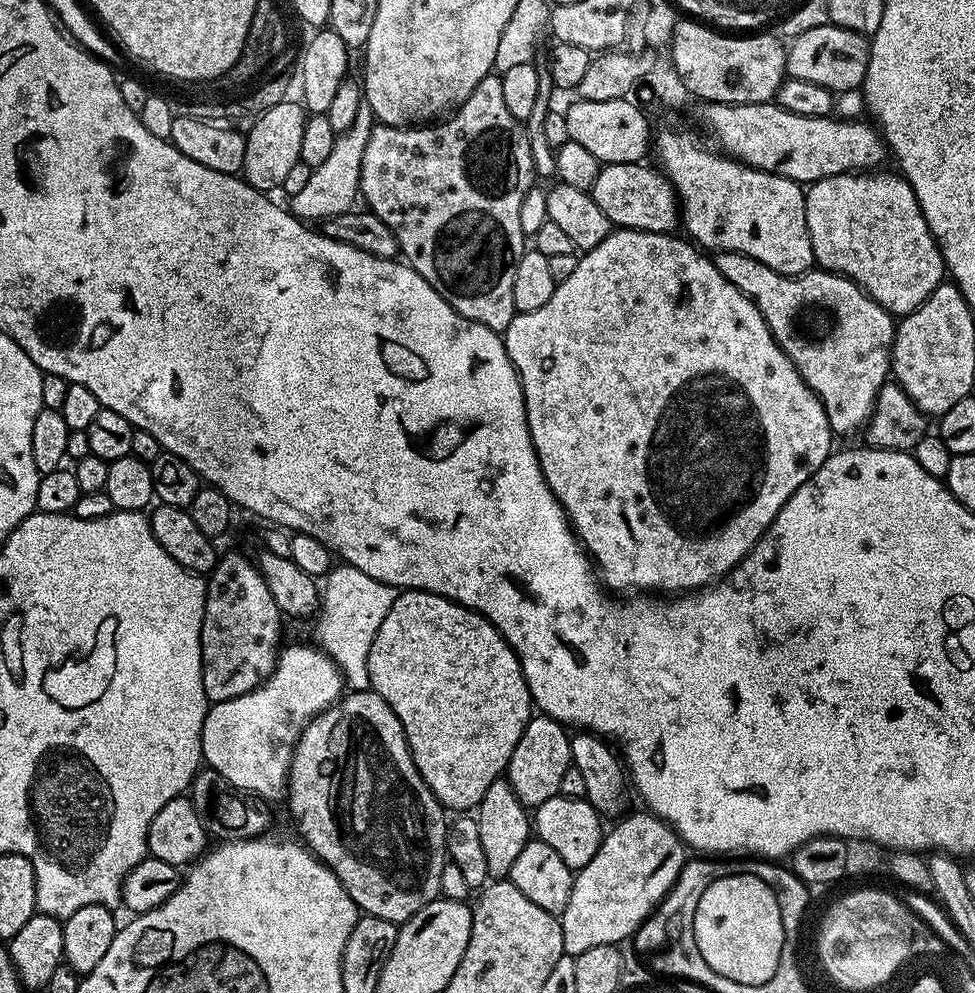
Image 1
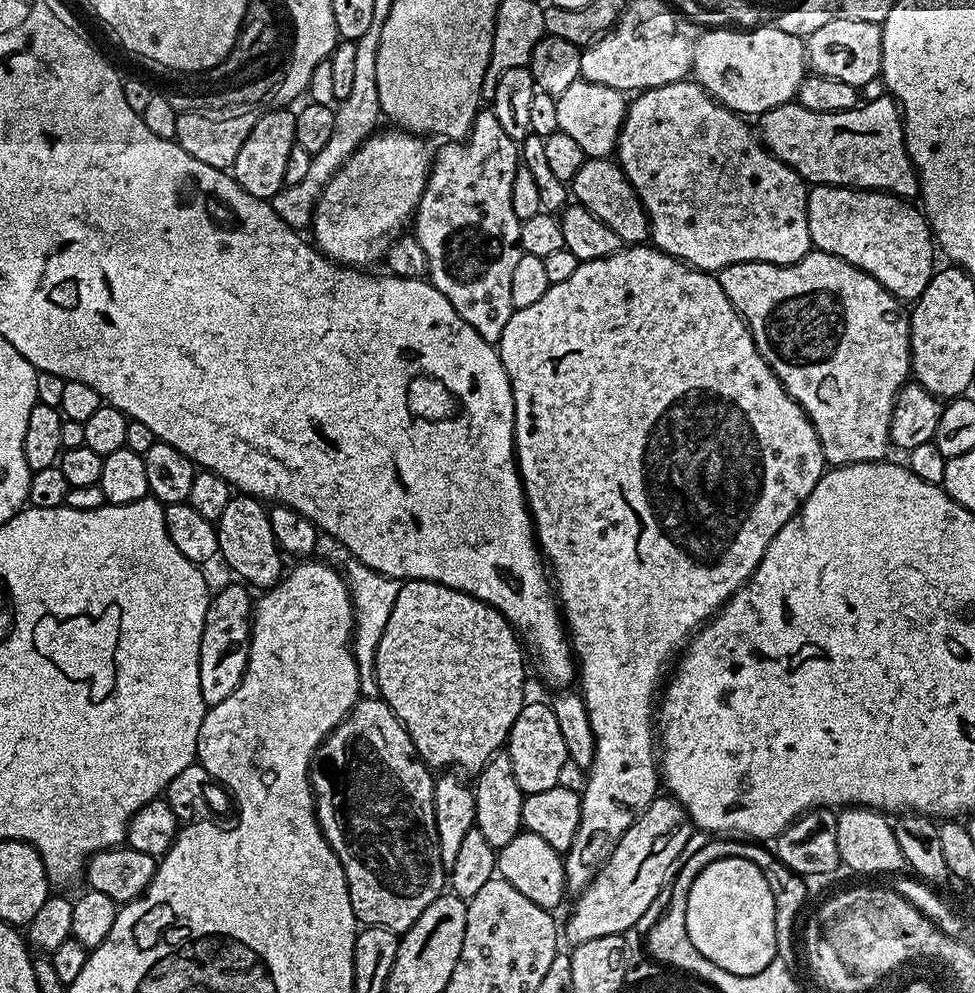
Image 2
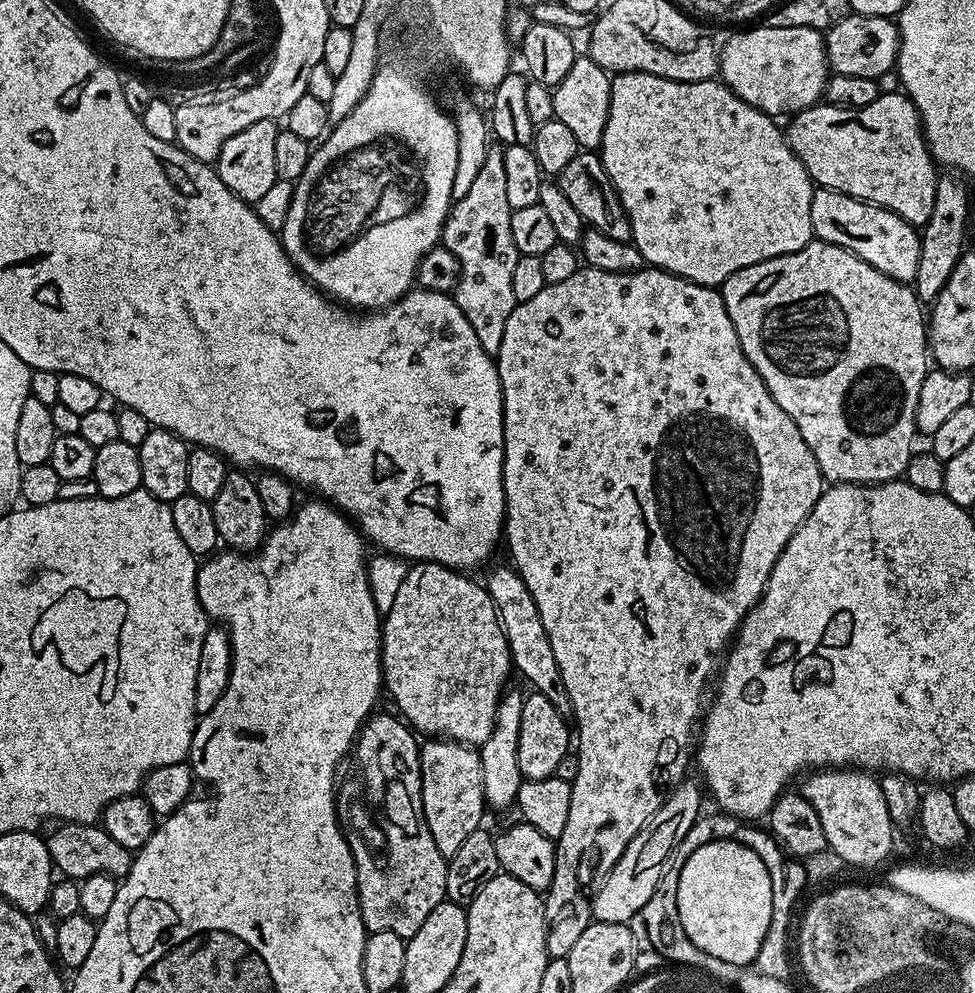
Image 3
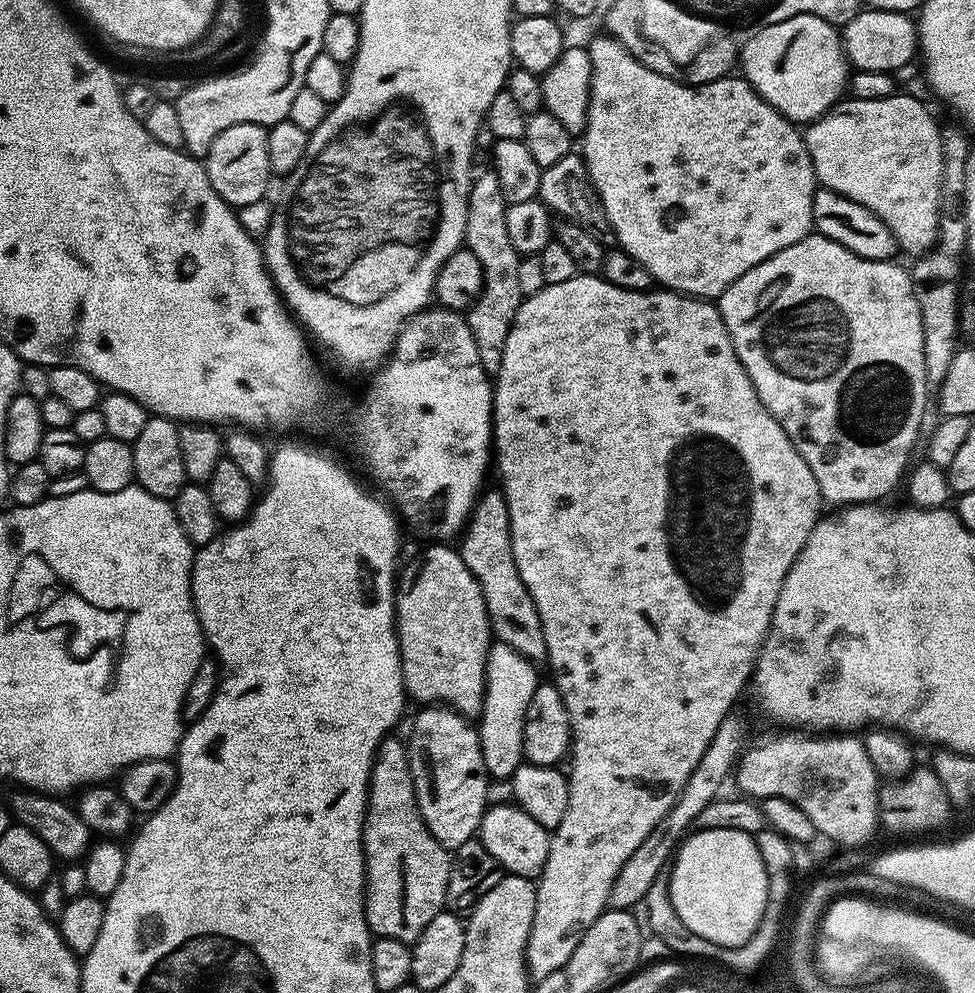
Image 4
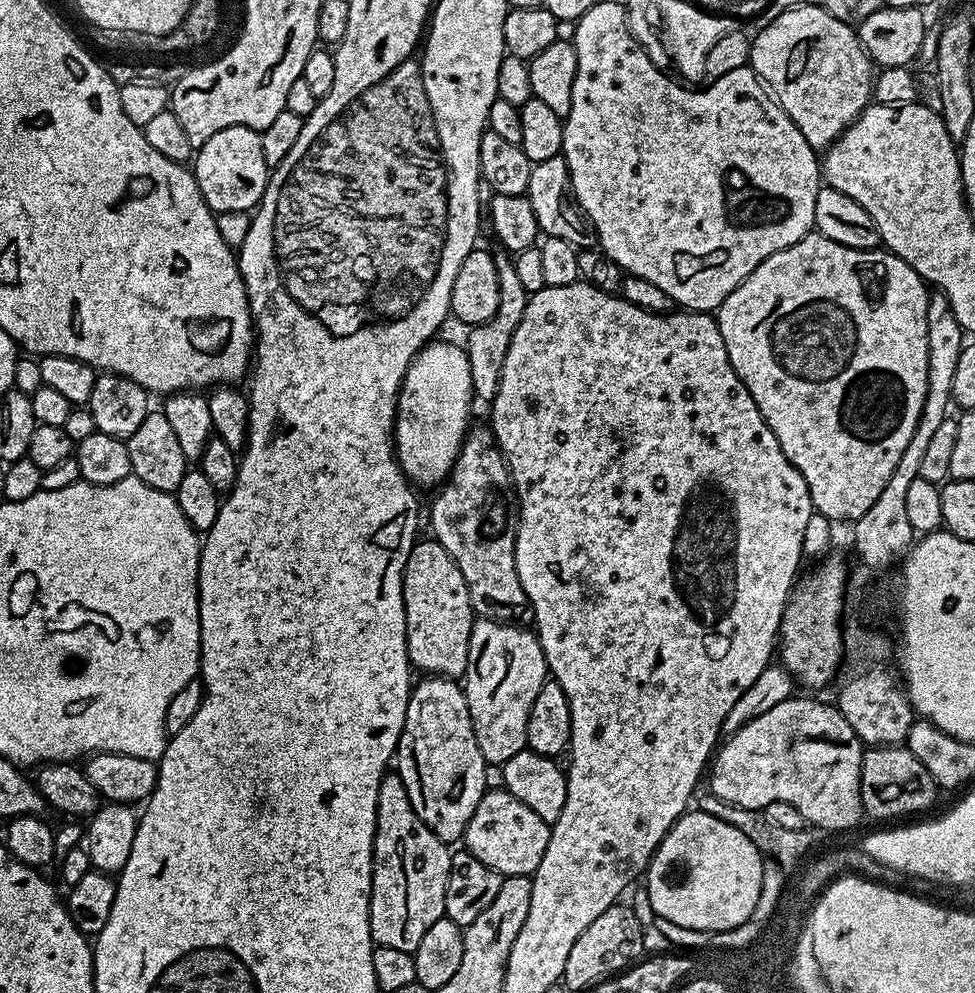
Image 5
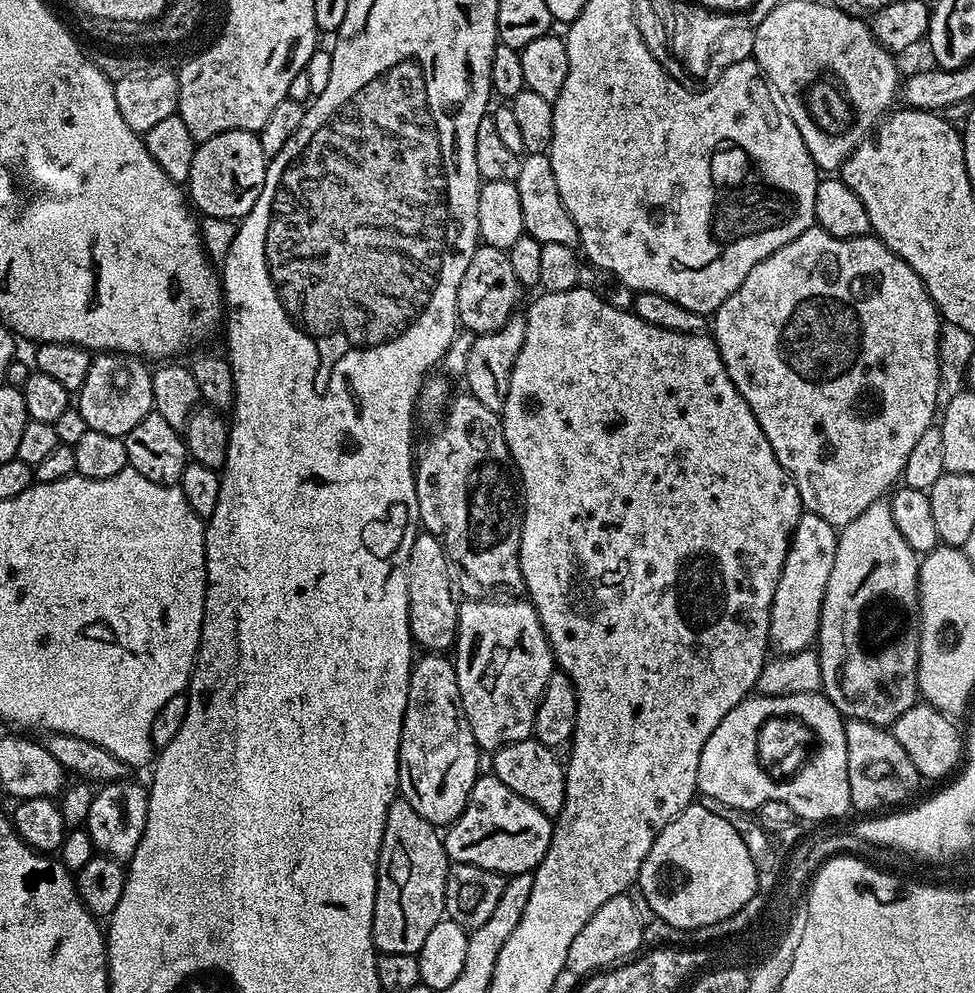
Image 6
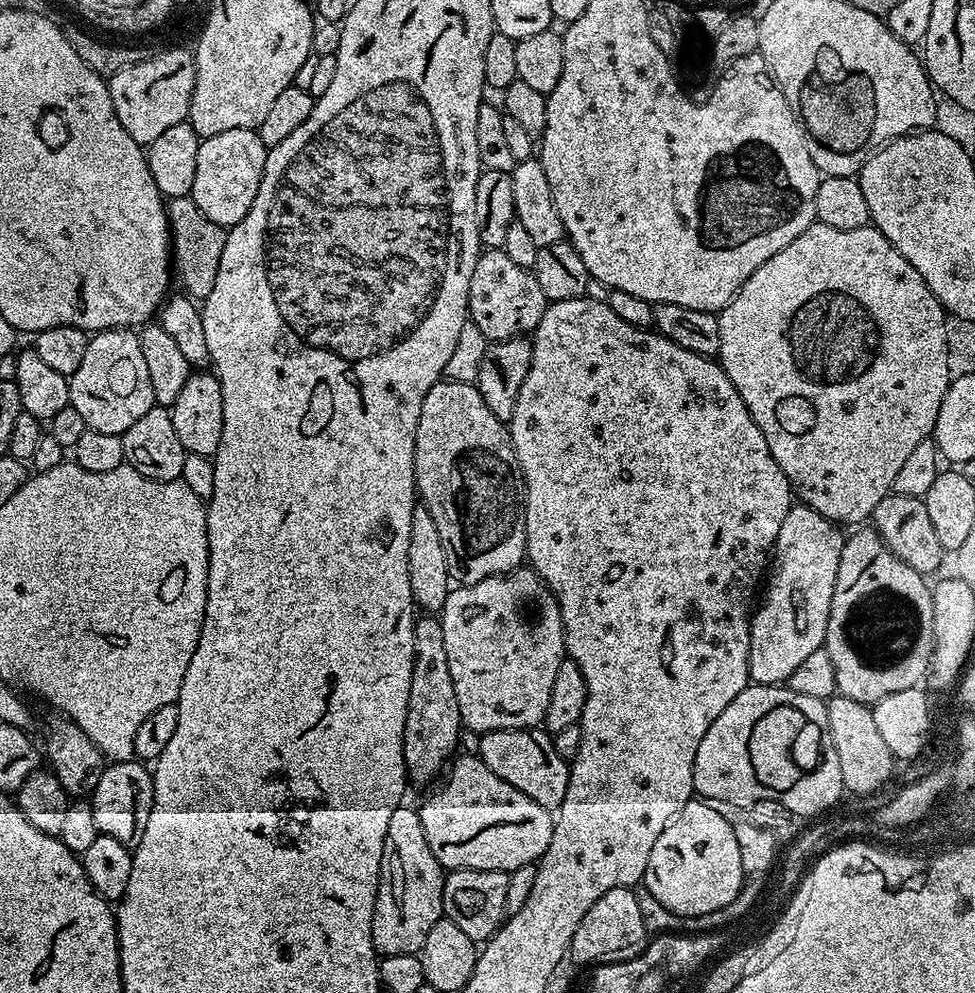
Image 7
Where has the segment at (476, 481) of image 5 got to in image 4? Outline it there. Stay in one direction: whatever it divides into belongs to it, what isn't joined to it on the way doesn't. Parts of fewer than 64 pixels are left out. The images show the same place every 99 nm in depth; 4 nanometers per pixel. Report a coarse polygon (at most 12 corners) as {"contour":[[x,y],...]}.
{"contour":[[503,491],[459,537],[493,637],[547,661],[542,618],[514,562]]}

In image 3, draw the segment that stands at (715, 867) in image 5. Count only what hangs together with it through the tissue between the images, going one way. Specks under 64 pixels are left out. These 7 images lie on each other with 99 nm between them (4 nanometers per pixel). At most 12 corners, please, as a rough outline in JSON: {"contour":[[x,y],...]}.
{"contour":[[739,839],[690,854],[688,941],[750,965],[770,928],[766,863]]}

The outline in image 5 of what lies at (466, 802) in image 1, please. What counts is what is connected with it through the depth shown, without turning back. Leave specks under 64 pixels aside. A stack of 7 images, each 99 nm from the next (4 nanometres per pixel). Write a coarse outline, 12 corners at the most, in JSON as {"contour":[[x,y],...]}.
{"contour":[[434,538],[404,567],[408,662],[463,677],[474,613]]}

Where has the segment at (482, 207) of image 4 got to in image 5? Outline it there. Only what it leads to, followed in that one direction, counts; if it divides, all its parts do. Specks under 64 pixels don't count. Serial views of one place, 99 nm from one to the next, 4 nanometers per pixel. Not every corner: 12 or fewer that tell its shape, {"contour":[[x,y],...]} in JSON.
{"contour":[[507,255],[496,256],[498,310],[467,329],[472,395],[498,394],[510,338],[529,292]]}

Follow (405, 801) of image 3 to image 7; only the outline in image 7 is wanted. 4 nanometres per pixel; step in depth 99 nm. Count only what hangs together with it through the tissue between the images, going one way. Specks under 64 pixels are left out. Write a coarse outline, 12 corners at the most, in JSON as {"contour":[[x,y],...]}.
{"contour":[[415,807],[390,814],[372,944],[417,954],[446,872]]}

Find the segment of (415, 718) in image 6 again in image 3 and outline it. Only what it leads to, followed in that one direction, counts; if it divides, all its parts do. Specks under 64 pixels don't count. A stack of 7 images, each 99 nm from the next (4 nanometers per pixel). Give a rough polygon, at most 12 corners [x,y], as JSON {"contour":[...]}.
{"contour":[[420,744],[422,810],[445,858],[485,823],[479,751]]}

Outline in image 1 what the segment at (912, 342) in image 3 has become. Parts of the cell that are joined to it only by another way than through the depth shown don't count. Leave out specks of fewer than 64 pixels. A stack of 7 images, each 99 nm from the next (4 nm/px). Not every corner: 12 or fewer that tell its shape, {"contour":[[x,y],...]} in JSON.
{"contour":[[717,252],[822,402],[859,433],[890,380],[892,313],[853,280]]}

